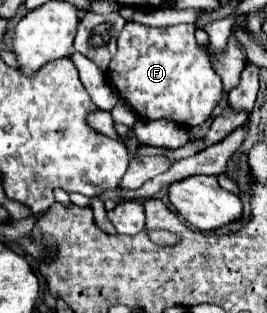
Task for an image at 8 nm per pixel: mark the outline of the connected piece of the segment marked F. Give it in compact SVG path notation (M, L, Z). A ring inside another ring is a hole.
M127 22L117 38L117 54L109 64L109 80L119 98L141 118L169 118L183 126L203 124L221 98L221 78L207 52L195 40L193 24L151 28Z

